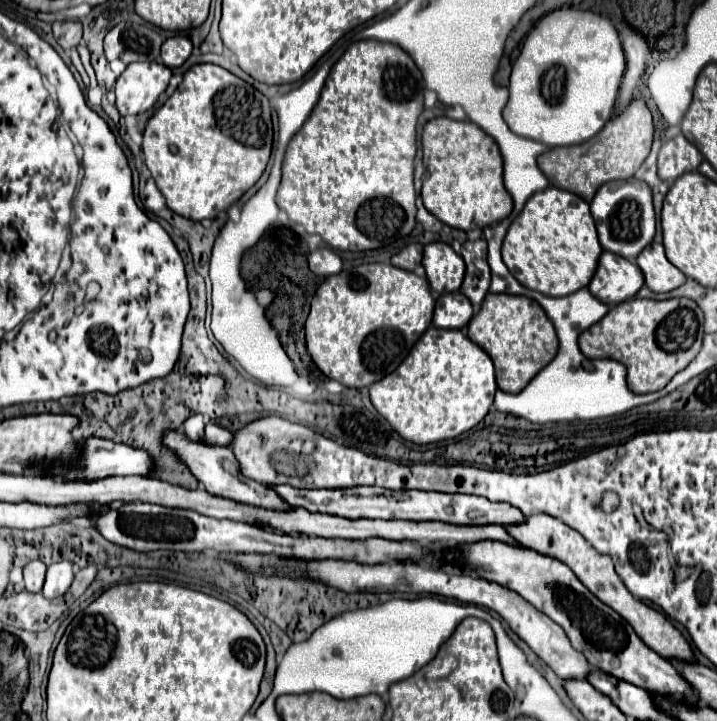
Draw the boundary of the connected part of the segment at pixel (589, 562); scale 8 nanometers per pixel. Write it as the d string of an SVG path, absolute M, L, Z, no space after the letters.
M535 515L529 517L527 523L523 525L515 525L515 527L507 527L507 531L511 533L513 539L517 539L519 543L523 543L525 547L539 551L541 555L551 555L553 559L559 559L561 563L567 563L567 567L571 567L571 571L575 571L577 579L603 603L607 603L611 609L615 609L619 615L623 615L623 619L627 619L627 623L631 623L631 627L635 629L635 633L643 639L643 643L647 643L647 647L653 647L655 653L667 657L667 659L675 659L675 661L689 661L695 663L697 659L693 657L691 645L687 643L687 639L681 635L681 631L677 631L671 621L655 611L653 607L645 605L643 601L635 599L627 587L623 587L623 581L615 575L613 563L611 559L607 559L605 555L597 553L587 539L577 533L575 529L571 529L569 525L565 525L563 521L549 517L549 515Z

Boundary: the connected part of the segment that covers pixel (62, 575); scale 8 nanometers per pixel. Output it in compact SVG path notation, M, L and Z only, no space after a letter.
M59 561L47 567L47 579L43 585L43 595L47 599L57 599L61 595L65 595L65 591L71 587L73 583L73 563L71 561Z

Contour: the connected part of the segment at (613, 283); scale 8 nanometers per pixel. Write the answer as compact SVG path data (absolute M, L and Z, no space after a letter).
M603 251L599 267L589 283L589 291L603 303L617 305L635 297L635 293L643 287L643 283L645 279L639 265L615 253Z

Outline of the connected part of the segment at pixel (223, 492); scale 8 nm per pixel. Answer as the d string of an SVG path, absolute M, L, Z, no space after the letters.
M165 431L163 433L163 447L171 449L179 457L179 461L191 471L191 475L211 495L219 495L225 499L233 499L233 501L249 503L249 505L257 505L257 507L267 507L267 509L291 509L275 491L271 491L269 487L265 487L261 483L255 483L255 481L243 477L239 463L233 457L229 447L211 447L207 443L191 443L191 439L187 439L179 431Z

